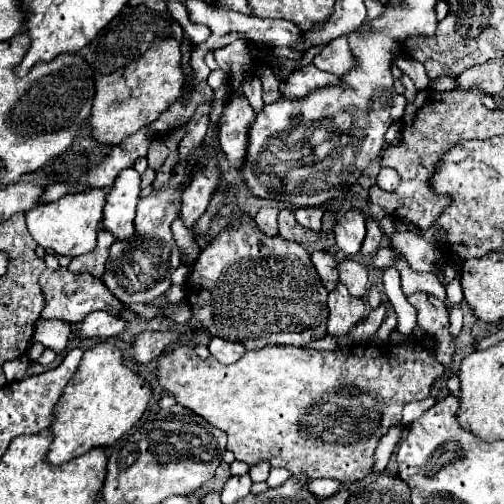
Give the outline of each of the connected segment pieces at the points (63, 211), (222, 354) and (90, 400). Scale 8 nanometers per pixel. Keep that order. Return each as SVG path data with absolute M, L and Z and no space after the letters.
M81 191L77 195L63 195L59 201L43 203L25 213L26 225L33 239L44 249L55 251L57 255L85 255L93 251L99 223L103 219L105 191Z
M213 337L209 343L209 351L217 361L229 365L229 363L235 363L245 353L245 347L241 347L241 343L229 343L225 339Z
M107 341L93 345L91 349L85 351L77 373L71 377L71 381L67 383L67 387L65 387L59 403L57 403L55 421L51 423L53 443L49 447L47 461L55 463L55 465L61 465L65 461L71 461L73 457L79 457L79 455L87 453L93 447L109 447L109 445L113 445L117 439L121 439L143 417L151 395L153 395L151 385L139 373L135 373L133 369L129 369L125 365L121 349L117 349L115 345L111 345Z

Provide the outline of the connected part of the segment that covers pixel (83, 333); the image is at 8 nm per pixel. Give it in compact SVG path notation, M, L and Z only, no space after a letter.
M93 311L83 321L73 323L71 329L81 339L109 339L125 331L129 323L119 315L109 315L107 311Z

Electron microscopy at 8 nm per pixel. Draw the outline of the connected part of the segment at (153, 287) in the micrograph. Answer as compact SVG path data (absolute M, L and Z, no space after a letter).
M183 165L173 167L173 177L169 181L169 185L165 189L161 189L159 193L151 193L147 197L143 197L137 205L137 217L135 217L135 229L137 235L129 241L115 241L111 247L111 257L109 259L131 259L131 263L141 267L141 273L145 277L139 277L143 281L131 281L131 289L129 293L123 293L119 287L111 285L111 281L117 281L111 273L109 273L109 261L103 273L103 285L121 301L121 303L155 303L161 295L165 295L165 291L171 287L171 273L181 265L181 253L175 245L175 239L171 235L171 221L179 215L179 207L181 207L181 193L179 187L181 183L189 183L193 175L193 169L187 171Z

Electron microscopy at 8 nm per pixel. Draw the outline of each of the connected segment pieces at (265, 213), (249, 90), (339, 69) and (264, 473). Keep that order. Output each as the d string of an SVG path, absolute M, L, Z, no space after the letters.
M261 207L254 217L256 225L265 235L277 235L277 215L279 211L273 207Z
M253 77L251 81L245 83L245 95L247 95L253 111L255 111L255 113L261 113L261 109L265 107L265 103L263 103L263 99L261 99L261 81L259 81L257 77Z
M349 35L337 37L333 43L329 43L315 59L313 65L321 71L329 71L337 77L347 75L355 65L355 55L349 49Z
M261 461L261 463L257 463L257 465L253 465L251 469L249 469L249 477L251 477L251 481L255 483L259 483L259 481L267 481L267 477L269 477L269 463L265 463L265 461Z

